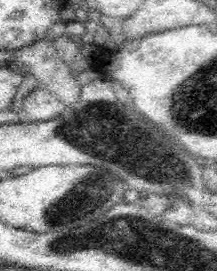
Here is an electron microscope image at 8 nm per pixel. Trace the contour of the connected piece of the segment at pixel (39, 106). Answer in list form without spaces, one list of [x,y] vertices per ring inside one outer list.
[[[43,86],[29,91],[22,101],[22,116],[26,121],[47,121],[61,115],[67,108],[59,99]]]

